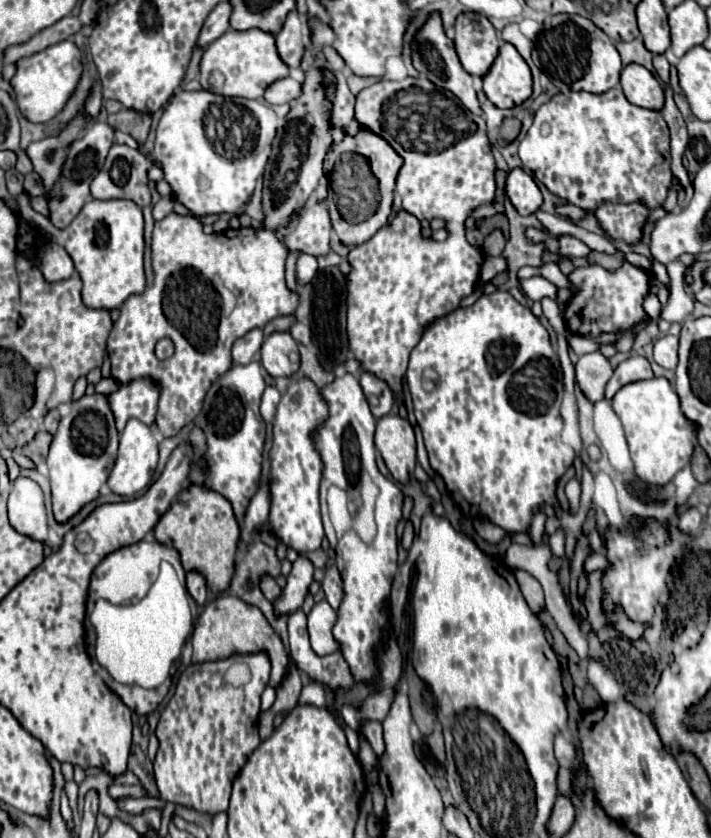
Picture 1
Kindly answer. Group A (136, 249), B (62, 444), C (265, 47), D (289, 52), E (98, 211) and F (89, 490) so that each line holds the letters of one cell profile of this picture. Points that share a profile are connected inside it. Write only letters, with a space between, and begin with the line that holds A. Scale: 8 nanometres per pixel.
A E
B F
C
D

